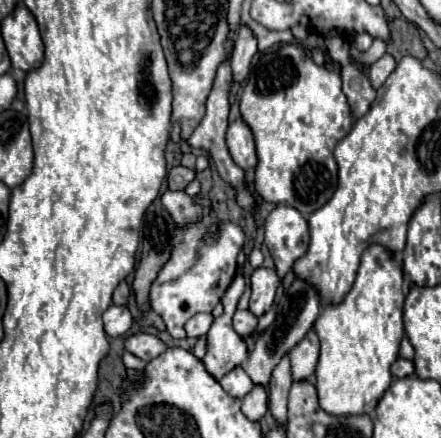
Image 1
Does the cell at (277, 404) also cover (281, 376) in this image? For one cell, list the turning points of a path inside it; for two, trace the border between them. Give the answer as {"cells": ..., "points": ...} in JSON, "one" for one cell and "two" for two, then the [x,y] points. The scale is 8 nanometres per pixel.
{"cells":"one","points":[[277,390]]}

